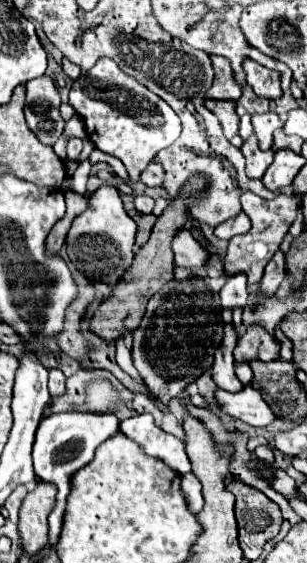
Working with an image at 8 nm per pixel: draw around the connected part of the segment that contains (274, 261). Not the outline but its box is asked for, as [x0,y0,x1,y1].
[256,250,286,296]

